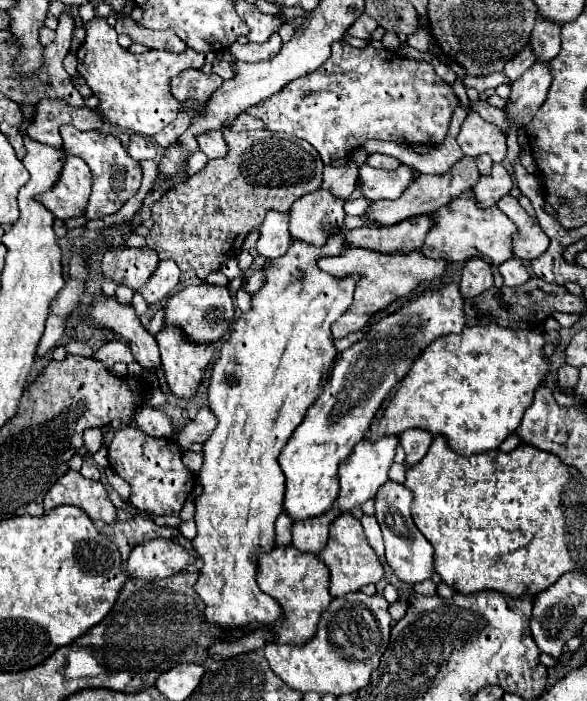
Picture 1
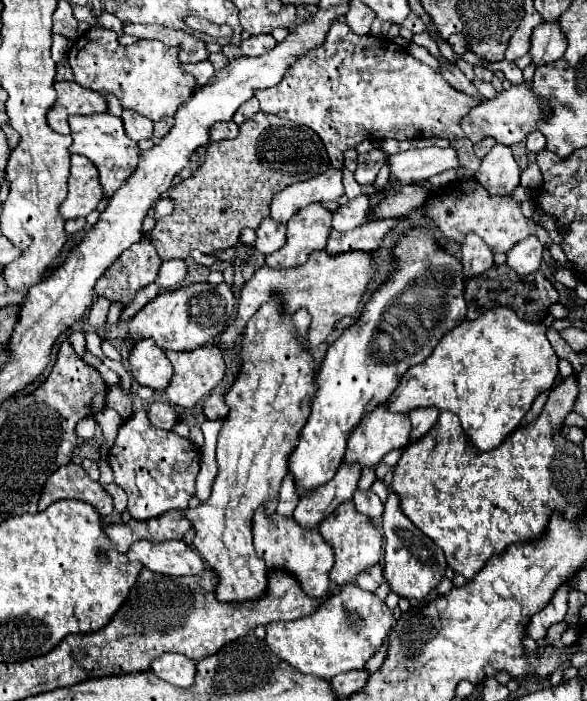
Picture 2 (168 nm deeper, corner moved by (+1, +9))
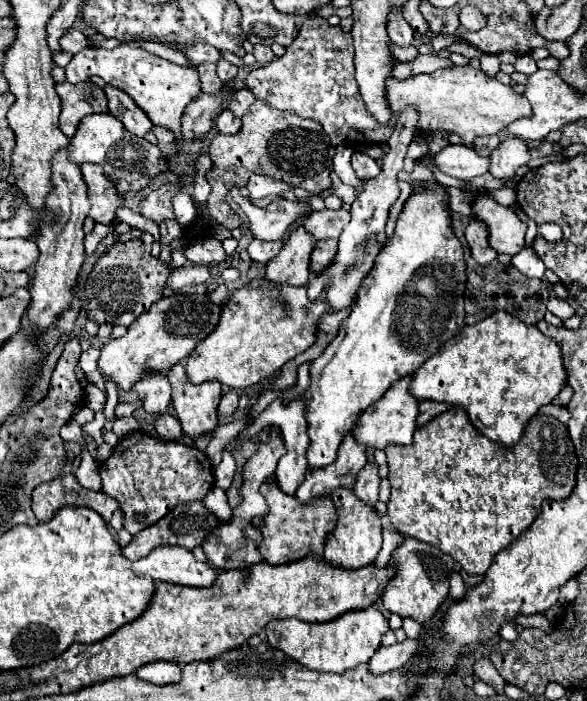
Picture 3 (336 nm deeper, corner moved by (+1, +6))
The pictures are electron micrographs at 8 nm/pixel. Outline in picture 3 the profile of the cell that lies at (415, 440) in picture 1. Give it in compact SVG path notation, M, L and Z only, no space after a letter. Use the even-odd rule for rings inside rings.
M423 400L423 402L419 404L419 408L421 408L421 412L419 412L419 418L417 418L417 426L423 426L423 424L427 424L431 418L435 418L435 416L439 416L441 412L449 410L451 406L449 406L449 404L443 404L443 402Z

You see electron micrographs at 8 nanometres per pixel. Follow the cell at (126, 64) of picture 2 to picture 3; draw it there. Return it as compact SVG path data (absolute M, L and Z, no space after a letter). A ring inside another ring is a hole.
M117 46L113 50L105 50L105 48L81 50L67 64L65 76L67 76L67 82L71 84L85 82L89 80L89 76L99 76L107 84L115 84L115 88L121 88L123 92L127 92L137 102L137 106L145 110L145 114L155 126L165 126L173 130L179 152L189 154L189 156L201 152L205 136L197 136L195 140L189 140L189 142L183 142L183 136L181 136L181 116L187 104L197 100L201 94L201 82L199 82L197 68L181 68L137 46Z

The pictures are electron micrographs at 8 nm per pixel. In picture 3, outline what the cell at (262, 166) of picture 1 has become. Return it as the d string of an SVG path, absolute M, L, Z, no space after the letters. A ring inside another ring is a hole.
M255 100L255 104L251 104L251 108L243 114L243 126L235 136L217 134L211 140L209 156L213 160L213 168L205 174L205 178L213 190L191 228L191 236L209 236L209 222L219 222L229 230L237 228L241 224L239 216L225 202L225 196L231 186L247 186L249 176L255 172L285 180L309 192L321 192L329 188L335 146L319 122L289 112L279 112L263 100Z

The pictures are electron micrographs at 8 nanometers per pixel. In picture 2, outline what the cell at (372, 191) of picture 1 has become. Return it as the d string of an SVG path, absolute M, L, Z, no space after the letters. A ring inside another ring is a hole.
M411 149L403 153L389 155L389 173L399 181L399 185L427 181L445 169L459 167L455 149Z

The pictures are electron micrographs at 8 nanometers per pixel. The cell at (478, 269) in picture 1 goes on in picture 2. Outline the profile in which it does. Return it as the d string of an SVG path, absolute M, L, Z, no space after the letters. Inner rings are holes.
M473 233L465 239L463 247L463 275L465 277L477 277L493 267L493 251L487 247L487 243L481 241L481 237L475 237Z

